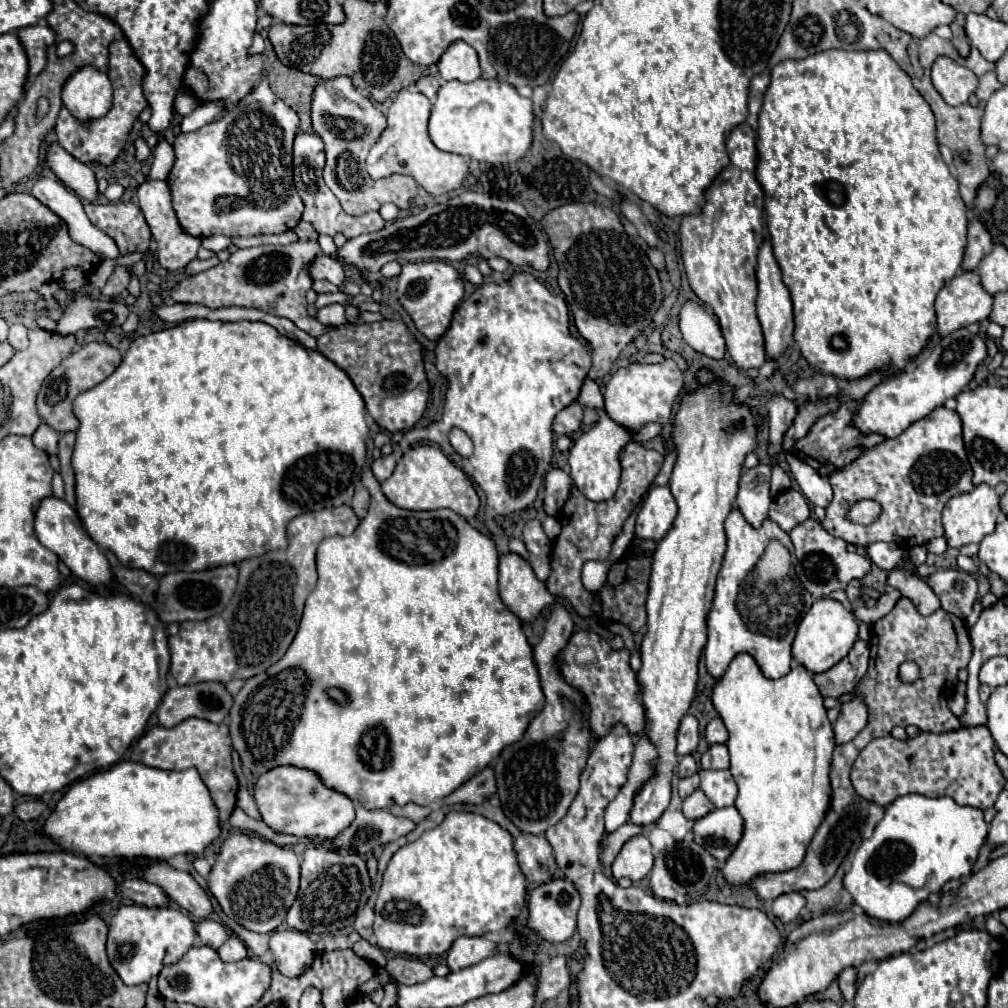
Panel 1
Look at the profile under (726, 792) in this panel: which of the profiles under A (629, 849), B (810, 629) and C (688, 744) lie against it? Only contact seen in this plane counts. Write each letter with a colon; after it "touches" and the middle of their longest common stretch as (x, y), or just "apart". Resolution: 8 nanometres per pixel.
A: apart
B: apart
C: apart

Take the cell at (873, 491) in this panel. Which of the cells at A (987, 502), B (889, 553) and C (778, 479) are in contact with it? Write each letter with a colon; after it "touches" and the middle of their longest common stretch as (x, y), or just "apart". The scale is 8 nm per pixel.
A: touches (946, 504)
B: touches (887, 542)
C: apart

